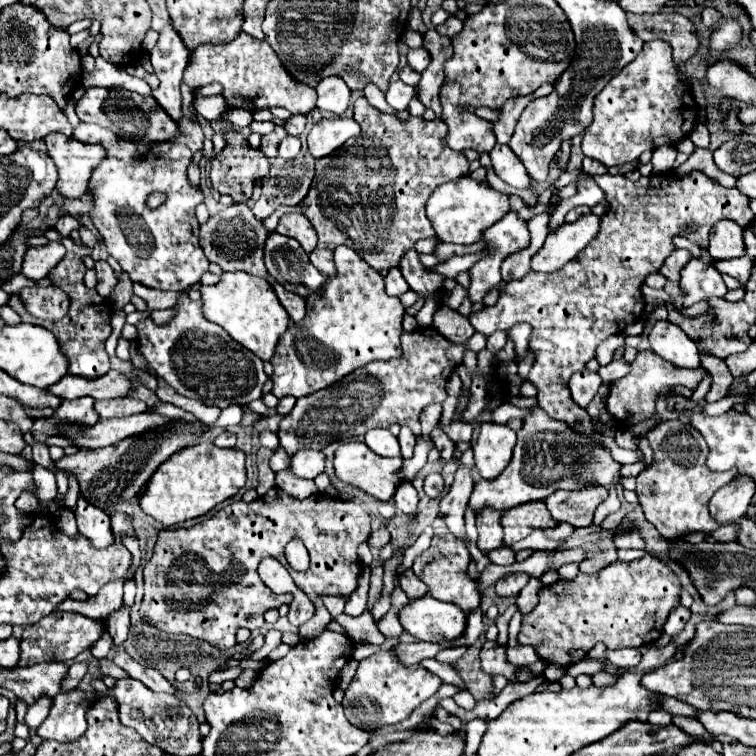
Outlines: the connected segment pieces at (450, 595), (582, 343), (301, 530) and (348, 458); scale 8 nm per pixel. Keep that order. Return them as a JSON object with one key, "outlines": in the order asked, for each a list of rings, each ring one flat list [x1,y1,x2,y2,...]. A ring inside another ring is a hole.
{"outlines":[[[444,531,442,535,436,535,432,539,432,545,422,555,416,557,416,561,412,565,412,571,416,573,416,577,420,581,424,581,428,585,428,593,434,599,454,603,464,613,470,613,472,609,478,607,478,597,480,595,478,595,476,583,466,575,468,563,470,563,470,553,466,549,466,543,456,539,456,537,452,537,450,531]],[[692,171,684,179,676,179,674,173,664,175,650,175,640,177,638,181,630,181,624,175,600,175,594,177,594,181,600,185,600,189,606,193,606,201,610,203,608,213,602,215,602,229,600,235,590,241,588,247,584,247,564,269,556,273,539,273,530,271,520,281,510,281,500,295,498,303,494,307,484,307,482,311,476,311,470,315,470,323,478,333,490,335,498,329,508,331,516,323,530,323,534,327,532,333,532,349,536,355,536,361,530,369,528,381,538,389,538,405,554,419,570,423,576,431,592,437,596,443,602,443,602,437,594,433,590,415,586,409,578,407,568,391,568,379,586,367,590,359,594,359,596,347,610,335,620,333,626,325,638,321,644,313,644,299,640,285,646,279,648,273,658,271,666,257,674,251,672,237,682,235,694,243,708,245,708,233,712,225,718,219,732,219,738,225,746,227,754,221,754,213,750,209,750,197,740,193,736,187,722,187,702,171]],[[278,487,268,491,266,499,264,495,252,503,234,501,194,527,162,529,158,533,154,555,144,567,146,593,140,615,146,623,160,631,206,639,220,649,234,647,238,627,258,629,264,623,262,615,266,609,278,609,280,603,292,601,290,593,272,593,272,589,268,589,258,575,260,561,264,557,274,557,290,571,296,587,302,589,314,603,313,618,299,627,300,639,318,637,330,623,330,613,324,607,322,597,348,597,356,589,356,577,360,573,356,547,368,537,370,515,354,501,334,499,320,493,300,501,286,495],[294,537,302,539,310,553,310,569,304,573,294,571,284,557,284,547],[198,569,208,573,208,579,214,579,214,583,196,583,194,573],[214,571,218,571,218,575]],[[344,443,336,449,334,453,334,473,336,477,352,487,362,489,364,493,380,499,380,501,390,501,396,487,404,481,404,477,400,475,400,465,402,465,402,457,380,457,376,453,372,453,366,443]]]}

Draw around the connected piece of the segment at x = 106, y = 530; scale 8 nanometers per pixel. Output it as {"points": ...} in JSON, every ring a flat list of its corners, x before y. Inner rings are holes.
{"points":[[78,495,74,515,76,515,76,521,78,521,78,531,84,533,84,537,88,537,98,549,108,547,112,543,108,513,90,505,88,501,84,501,84,497]]}

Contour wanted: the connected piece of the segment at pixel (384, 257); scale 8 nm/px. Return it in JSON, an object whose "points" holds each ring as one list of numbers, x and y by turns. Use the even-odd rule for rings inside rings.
{"points":[[362,95,360,99,356,99,354,103,354,119,360,123,362,133,360,137,364,141,370,141,370,149,384,149,384,153,370,153,370,167,374,167,376,171,370,171,370,179,368,175,362,173,362,163,360,169,352,163,352,161,344,161,340,157,328,155,322,159,316,159,316,175,312,181,312,187,308,191,308,195,304,197,304,201,300,201,300,205,294,205,292,211,298,211,302,215,306,215,316,233,318,233,318,245,316,249,310,253,310,261,316,269,320,269,320,273,324,275,334,275,334,261,332,261,332,251,338,245,348,245,354,251,358,251,378,273,386,275,390,267,396,267,402,259,402,255,414,247,414,243,418,239,428,239,434,237,434,229,430,225,430,221,426,219,424,213,424,205,428,201,428,197,432,195,432,191,442,185,444,181,456,181,464,175,468,175,468,159,462,153,456,153,452,149,448,149,446,145,442,145,442,139,446,137,446,125,442,119,434,119,434,121,426,121,422,117,414,117,408,119,408,123,402,123,396,115,388,115,378,111,376,107,372,107,368,103,368,99],[362,177,366,179,366,185,370,189,370,199,368,193,362,195]]}

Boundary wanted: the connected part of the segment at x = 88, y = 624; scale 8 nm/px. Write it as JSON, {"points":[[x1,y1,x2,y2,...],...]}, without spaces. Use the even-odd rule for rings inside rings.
{"points":[[50,613,48,617,42,617,36,625,30,625,24,629,24,635,20,641,20,649,22,649,20,665,74,659,78,653,82,653,92,643,96,643,104,631,106,627,102,619,92,619,80,613]]}

